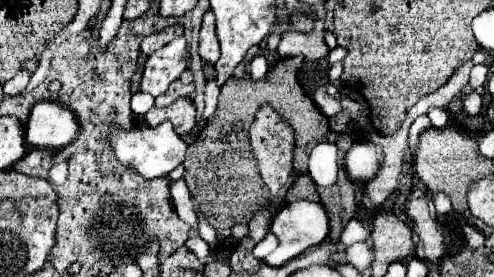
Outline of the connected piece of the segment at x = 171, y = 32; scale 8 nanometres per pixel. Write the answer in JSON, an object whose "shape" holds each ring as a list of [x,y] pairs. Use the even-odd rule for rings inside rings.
{"shape":[[[171,25],[171,27],[167,27],[167,29],[159,31],[159,33],[147,35],[147,37],[143,37],[143,41],[141,41],[141,51],[143,51],[145,55],[151,55],[153,51],[161,49],[163,45],[167,45],[169,41],[173,41],[173,39],[179,37],[179,35],[183,35],[183,25]]]}

